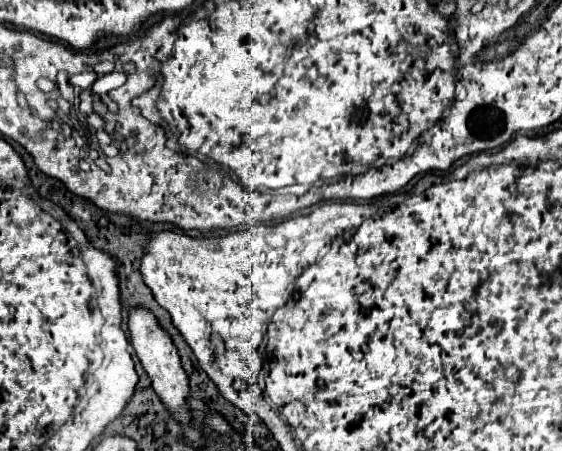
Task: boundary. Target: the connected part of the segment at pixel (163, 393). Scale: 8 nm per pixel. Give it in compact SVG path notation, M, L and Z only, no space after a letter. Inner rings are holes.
M132 306L128 310L128 330L132 338L132 346L136 350L136 356L140 358L146 374L152 380L154 390L162 398L162 402L174 412L174 416L180 422L188 422L188 410L186 410L186 398L188 398L188 376L180 366L180 356L176 346L172 344L172 338L168 336L166 330L158 324L158 318L144 306Z

